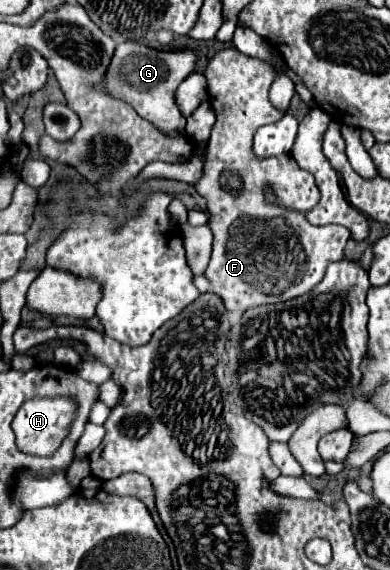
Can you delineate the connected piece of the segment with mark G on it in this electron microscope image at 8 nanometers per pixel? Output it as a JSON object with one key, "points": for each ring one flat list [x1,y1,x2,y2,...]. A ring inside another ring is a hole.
{"points":[[125,41,115,49,113,61,107,71,105,87,113,97,119,97,125,103,133,105,139,117,147,119,161,131,185,133,185,117,177,111,175,89,187,75,195,71,195,65,197,65,197,53,189,47,179,51,165,51,147,47,143,43]]}

